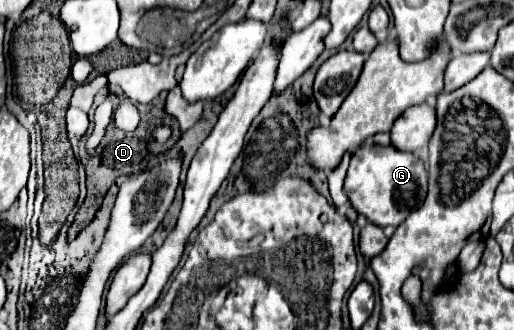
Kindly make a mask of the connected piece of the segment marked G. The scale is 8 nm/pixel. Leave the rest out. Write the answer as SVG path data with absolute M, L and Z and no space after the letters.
M366 142L350 160L350 168L344 182L344 192L354 210L366 216L370 222L384 226L398 226L410 212L418 210L424 202L428 188L428 172L424 162L410 154L400 152L394 146L380 146Z

